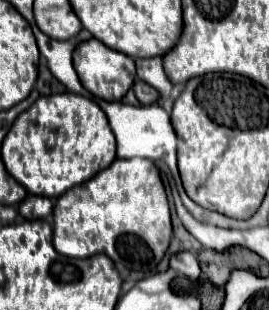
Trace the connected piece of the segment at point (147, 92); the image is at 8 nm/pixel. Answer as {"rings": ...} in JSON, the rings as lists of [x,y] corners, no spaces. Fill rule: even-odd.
{"rings":[[[136,78],[136,82],[134,82],[132,90],[134,90],[136,98],[140,100],[140,104],[152,104],[152,102],[158,100],[158,92],[156,92],[152,86],[148,86],[146,82],[138,80],[138,78]]]}

